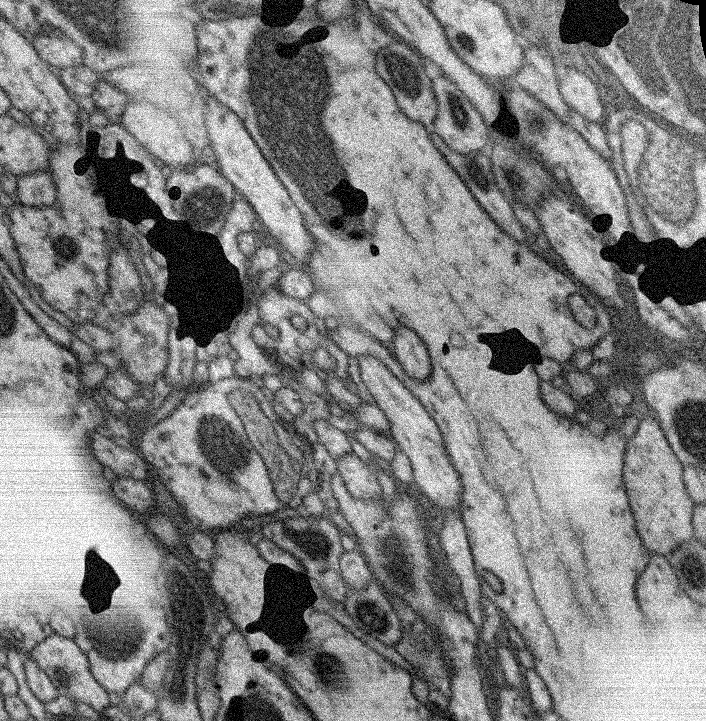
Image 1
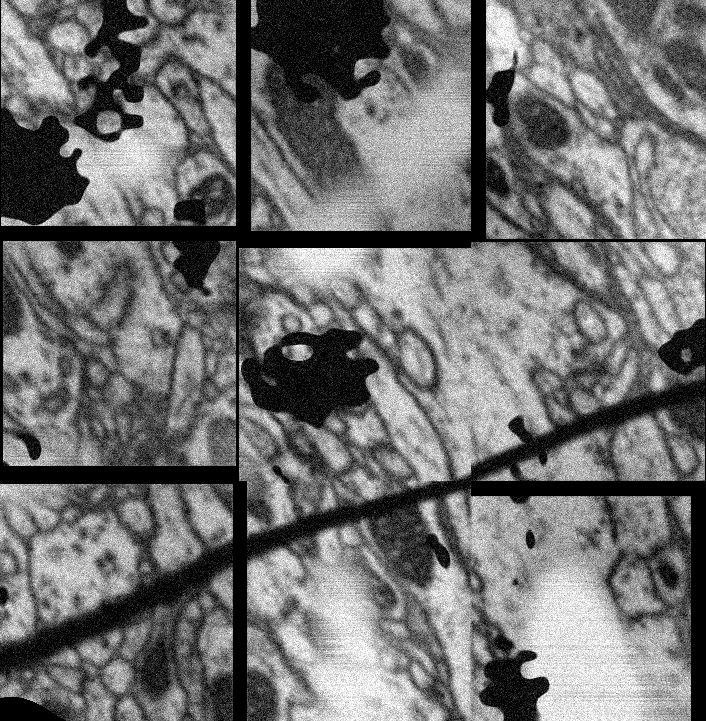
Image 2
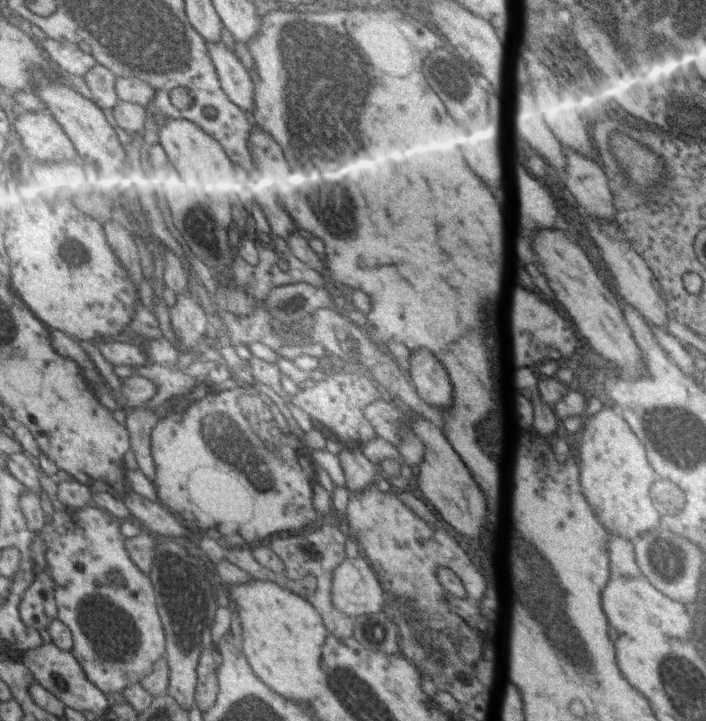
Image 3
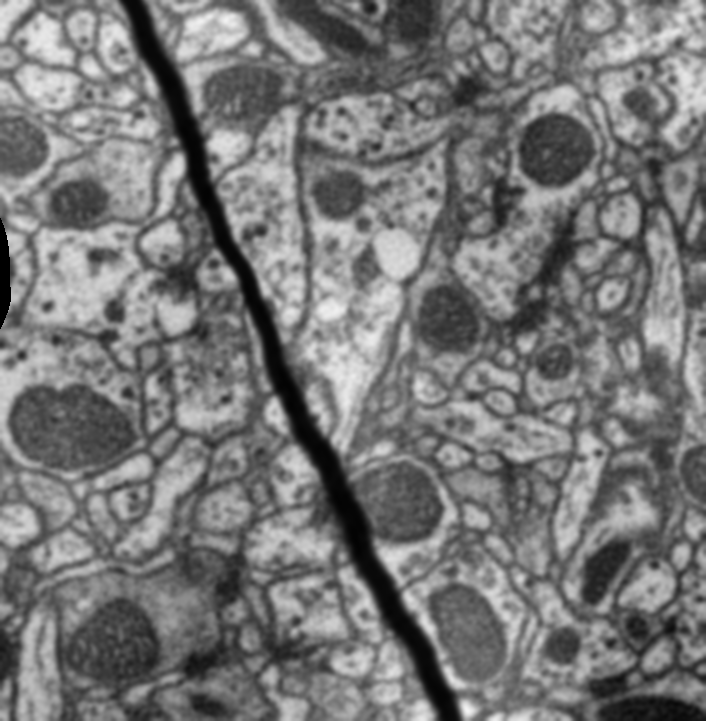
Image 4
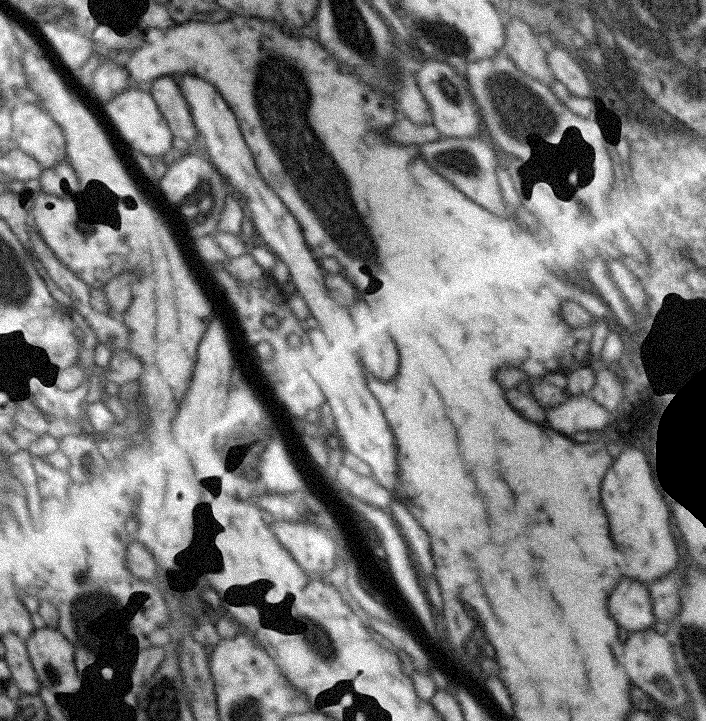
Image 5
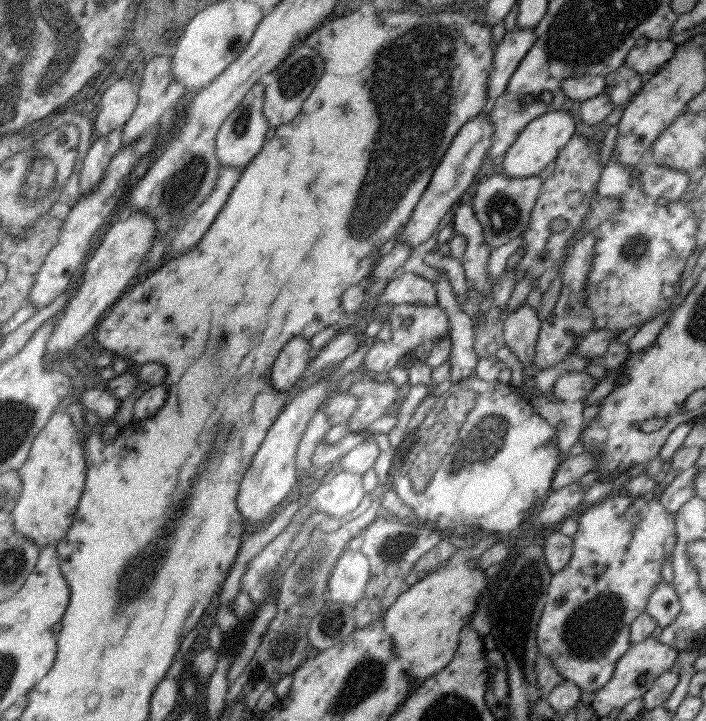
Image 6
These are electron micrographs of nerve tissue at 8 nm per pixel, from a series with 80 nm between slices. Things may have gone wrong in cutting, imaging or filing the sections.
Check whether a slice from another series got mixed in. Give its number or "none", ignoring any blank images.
4

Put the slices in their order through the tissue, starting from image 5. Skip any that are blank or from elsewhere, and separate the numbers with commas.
5, 2, 1, 6, 3

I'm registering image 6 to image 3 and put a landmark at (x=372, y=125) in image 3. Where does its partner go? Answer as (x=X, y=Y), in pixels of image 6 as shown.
(x=364, y=126)

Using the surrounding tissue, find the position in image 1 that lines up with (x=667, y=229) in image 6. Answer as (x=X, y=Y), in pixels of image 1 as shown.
(x=38, y=229)

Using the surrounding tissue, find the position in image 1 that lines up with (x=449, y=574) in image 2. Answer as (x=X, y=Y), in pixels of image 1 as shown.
(x=447, y=595)

